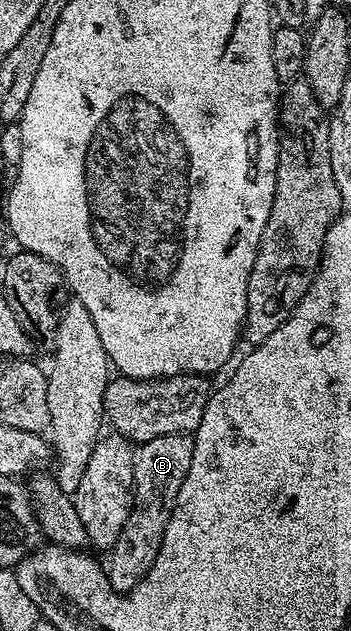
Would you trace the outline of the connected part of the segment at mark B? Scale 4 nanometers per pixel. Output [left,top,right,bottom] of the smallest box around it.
[105,434,194,590]

